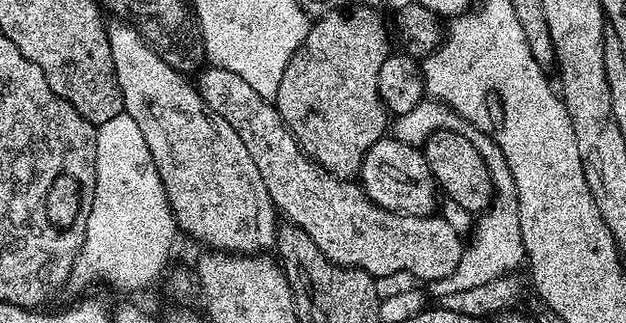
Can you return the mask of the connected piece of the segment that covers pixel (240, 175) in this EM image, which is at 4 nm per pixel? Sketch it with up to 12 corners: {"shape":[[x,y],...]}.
{"shape":[[134,26],[107,28],[123,112],[177,230],[260,255],[278,210],[246,143]]}

